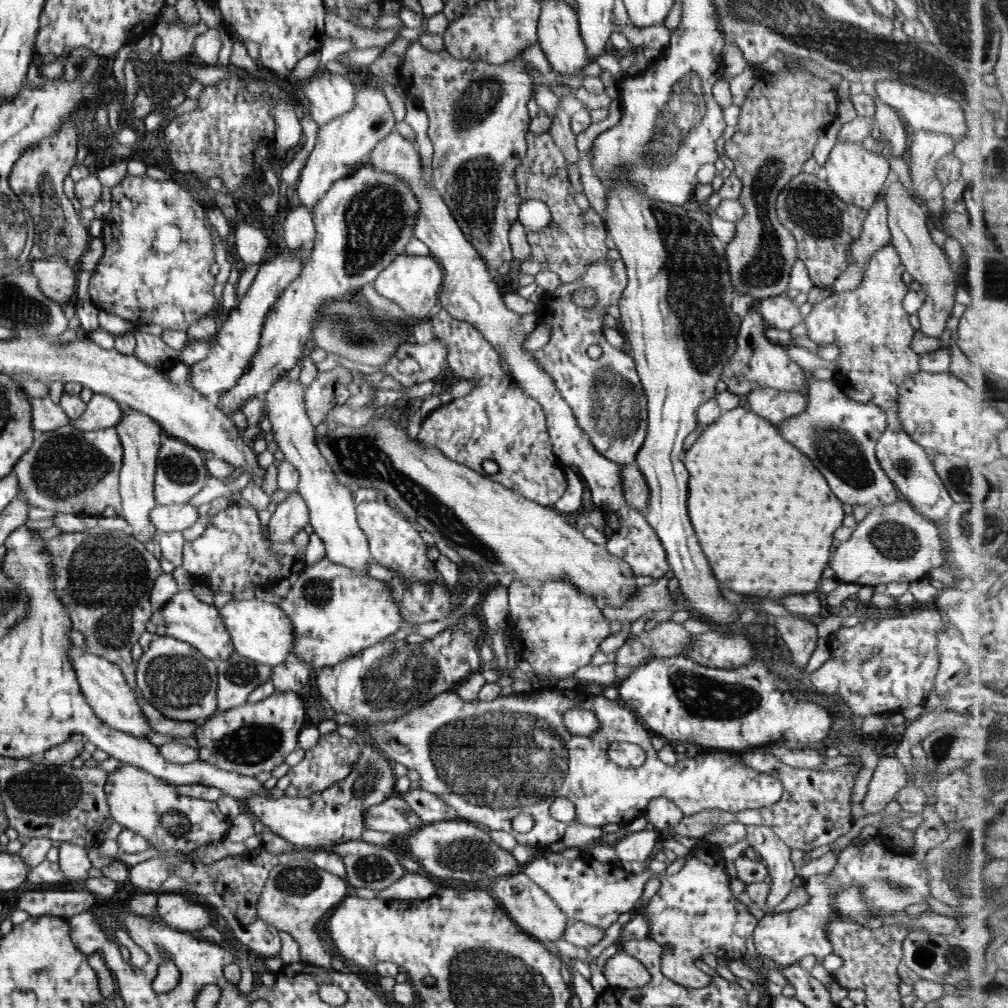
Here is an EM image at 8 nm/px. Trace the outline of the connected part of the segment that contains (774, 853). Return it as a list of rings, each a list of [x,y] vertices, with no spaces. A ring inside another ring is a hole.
[[[748,825],[746,840],[765,864],[772,877],[766,904],[773,908],[791,892],[792,881],[797,876],[791,860],[791,849],[768,826]]]

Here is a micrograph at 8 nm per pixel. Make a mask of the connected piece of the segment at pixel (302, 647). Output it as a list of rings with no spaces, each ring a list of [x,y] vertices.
[[[324,557],[320,562],[306,568],[292,580],[292,586],[282,603],[278,606],[290,618],[295,639],[292,654],[306,664],[320,670],[331,667],[347,658],[362,652],[365,648],[387,640],[407,624],[400,616],[400,605],[391,595],[387,582],[371,577],[369,573],[359,573],[344,565],[328,561]]]

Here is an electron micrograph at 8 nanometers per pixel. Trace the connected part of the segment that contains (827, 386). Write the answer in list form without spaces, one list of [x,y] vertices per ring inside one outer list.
[[[809,375],[806,384],[807,388],[802,392],[806,395],[806,411],[800,413],[800,415],[790,417],[790,419],[778,425],[780,434],[788,442],[792,442],[796,448],[800,448],[800,452],[810,456],[814,466],[822,472],[822,476],[826,476],[828,486],[832,488],[832,492],[844,504],[853,506],[864,504],[867,511],[872,510],[876,506],[894,504],[902,496],[880,467],[875,455],[876,443],[887,425],[886,414],[874,404],[855,402],[847,398],[846,392],[840,390],[834,381],[817,380]]]

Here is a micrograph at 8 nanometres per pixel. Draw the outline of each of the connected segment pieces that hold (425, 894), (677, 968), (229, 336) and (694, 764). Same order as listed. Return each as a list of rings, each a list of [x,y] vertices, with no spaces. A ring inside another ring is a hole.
[[[409,872],[405,875],[388,888],[378,891],[378,895],[386,900],[414,902],[430,898],[436,893],[436,886],[434,882],[428,880],[428,876],[424,878],[424,876],[409,874]]]
[[[704,836],[689,855],[680,872],[661,876],[660,889],[643,912],[646,922],[650,922],[648,937],[662,946],[662,973],[682,986],[702,988],[709,979],[695,967],[695,962],[704,955],[713,954],[717,959],[726,961],[740,960],[746,965],[761,962],[753,941],[759,920],[732,894],[724,872],[725,861],[714,844],[707,842]]]
[[[291,252],[278,253],[267,263],[260,264],[250,288],[237,302],[235,309],[229,312],[228,319],[220,328],[220,332],[211,340],[212,349],[206,355],[206,359],[200,360],[189,368],[194,390],[214,398],[223,390],[228,391],[238,383],[257,350],[269,309],[274,306],[275,300],[284,292],[284,289],[300,274],[303,264],[303,258]]]
[[[532,689],[531,692],[514,692],[508,696],[499,696],[490,702],[473,700],[470,704],[462,700],[455,690],[448,690],[435,696],[430,702],[406,712],[394,722],[389,720],[368,724],[366,729],[378,751],[393,764],[400,763],[410,770],[416,770],[420,775],[420,788],[437,794],[448,806],[454,807],[459,820],[467,818],[466,804],[474,804],[474,808],[484,808],[481,818],[487,830],[490,828],[488,810],[506,810],[510,821],[513,820],[512,816],[519,814],[532,816],[535,822],[530,832],[521,834],[512,826],[492,826],[492,830],[508,832],[515,837],[517,843],[533,848],[546,848],[562,841],[568,830],[568,825],[550,816],[550,805],[558,797],[567,798],[574,803],[578,824],[602,828],[608,824],[628,826],[641,815],[645,816],[646,805],[652,798],[664,797],[674,801],[684,813],[684,817],[690,817],[712,808],[734,814],[745,809],[761,809],[778,802],[783,795],[783,784],[779,778],[746,766],[742,759],[738,760],[726,751],[705,751],[703,755],[702,750],[695,757],[679,757],[674,765],[664,763],[652,747],[649,730],[630,708],[623,706],[619,700],[609,700],[604,695],[588,694],[576,689]],[[574,707],[592,711],[599,720],[599,729],[588,736],[568,732],[563,723],[563,716],[567,710]],[[616,741],[641,746],[646,753],[644,764],[638,768],[622,768],[614,764],[613,758],[608,754],[608,748]]]

